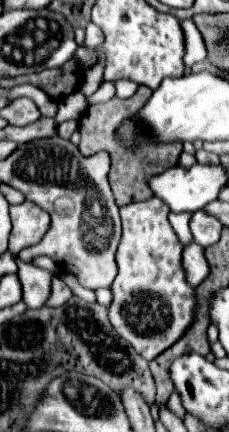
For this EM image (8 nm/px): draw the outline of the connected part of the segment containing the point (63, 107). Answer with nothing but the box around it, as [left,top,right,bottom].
[54,91,86,125]

